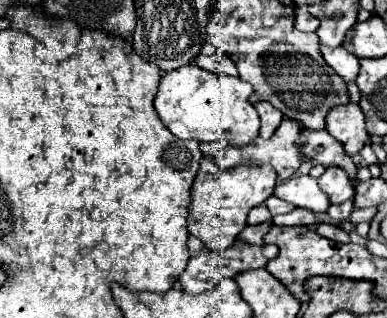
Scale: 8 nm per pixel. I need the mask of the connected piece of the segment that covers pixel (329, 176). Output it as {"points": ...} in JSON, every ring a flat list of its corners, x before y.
{"points":[[329,166,319,176,319,186,329,196,331,204,341,204,341,202,353,198,353,192,355,192,347,172,343,168,337,168,337,166]]}

